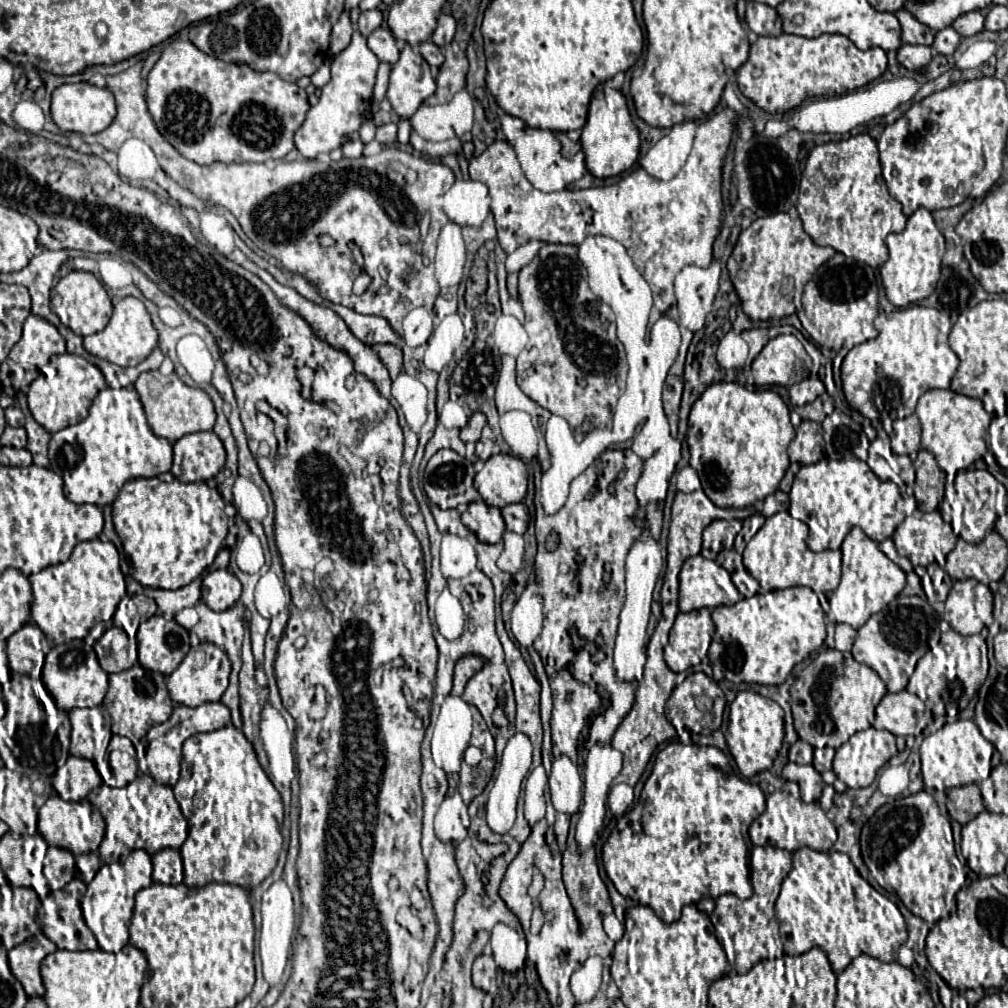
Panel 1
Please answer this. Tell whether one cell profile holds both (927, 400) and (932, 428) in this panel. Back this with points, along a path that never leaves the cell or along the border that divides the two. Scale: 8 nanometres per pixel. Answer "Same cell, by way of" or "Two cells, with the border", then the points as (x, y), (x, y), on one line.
Same cell, by way of (933, 406), (929, 427)

